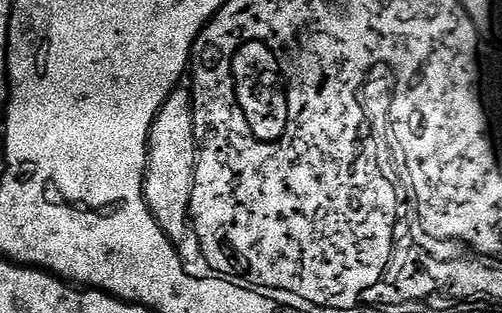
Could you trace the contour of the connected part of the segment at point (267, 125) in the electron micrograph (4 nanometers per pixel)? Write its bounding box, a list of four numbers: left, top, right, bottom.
[232,41,289,144]

